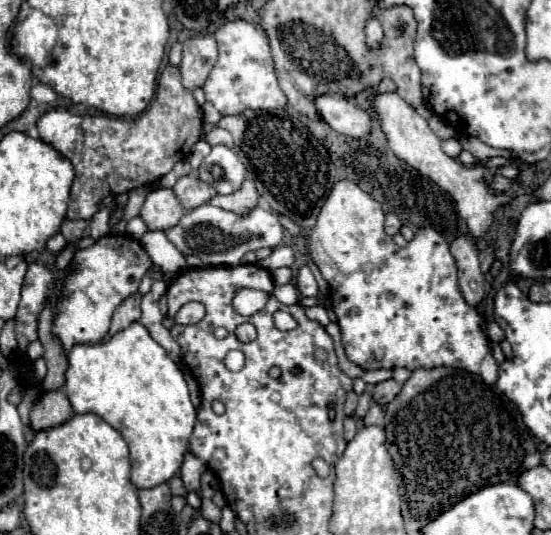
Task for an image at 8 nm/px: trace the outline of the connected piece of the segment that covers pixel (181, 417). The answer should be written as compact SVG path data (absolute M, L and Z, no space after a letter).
M132 323L124 331L118 331L108 343L76 345L70 351L68 361L70 367L66 371L66 395L74 413L94 413L110 423L126 439L130 447L132 483L138 489L150 489L170 481L184 463L184 455L190 447L190 435L196 423L196 409L190 401L188 385L180 367L140 323Z

